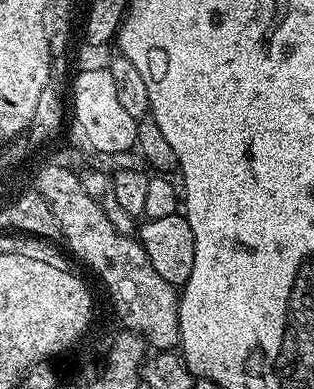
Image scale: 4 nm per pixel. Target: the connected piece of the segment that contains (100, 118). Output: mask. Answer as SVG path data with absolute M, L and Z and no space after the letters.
M110 68L81 70L75 77L71 93L69 89L69 105L71 109L75 108L73 121L79 125L82 140L87 140L97 152L127 153L136 148L138 120L128 115L119 102Z

